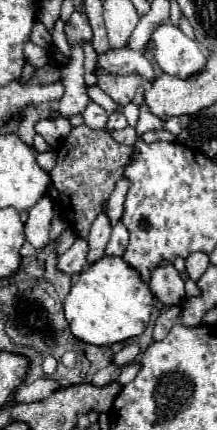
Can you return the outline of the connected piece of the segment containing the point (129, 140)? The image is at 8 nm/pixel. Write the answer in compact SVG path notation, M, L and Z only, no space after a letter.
M126 126L124 130L110 130L108 134L110 134L118 144L134 146L134 142L136 142L136 130L134 130L134 128L130 128L130 126Z

